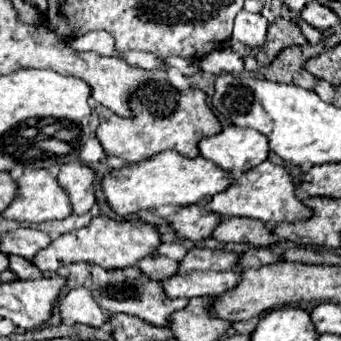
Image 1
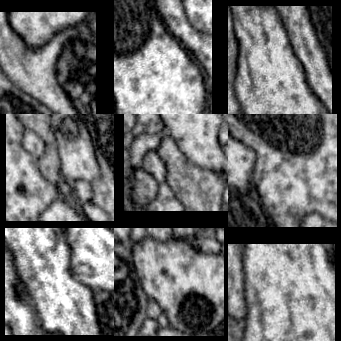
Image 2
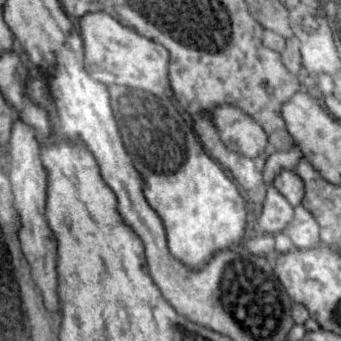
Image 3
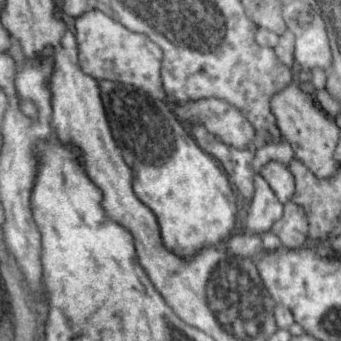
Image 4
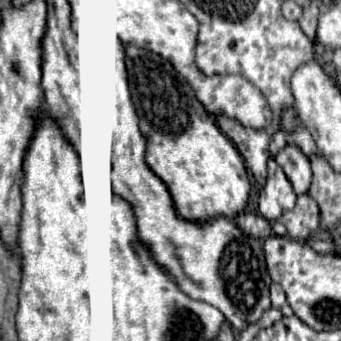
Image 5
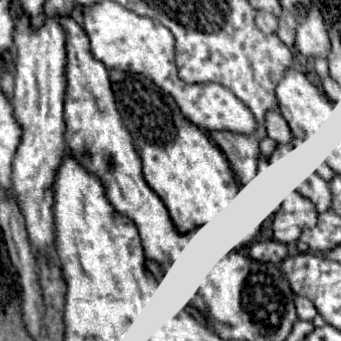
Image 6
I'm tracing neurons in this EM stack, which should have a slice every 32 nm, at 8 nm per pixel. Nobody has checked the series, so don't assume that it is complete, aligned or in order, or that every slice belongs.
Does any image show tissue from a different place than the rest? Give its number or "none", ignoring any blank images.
1

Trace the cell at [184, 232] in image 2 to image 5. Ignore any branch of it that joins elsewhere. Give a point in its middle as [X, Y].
[338, 194]

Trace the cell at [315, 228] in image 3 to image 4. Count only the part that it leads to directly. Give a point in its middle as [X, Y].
[293, 230]

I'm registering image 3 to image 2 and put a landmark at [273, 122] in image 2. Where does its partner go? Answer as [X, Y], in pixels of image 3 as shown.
[181, 23]

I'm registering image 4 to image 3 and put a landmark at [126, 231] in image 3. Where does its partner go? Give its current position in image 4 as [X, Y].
[116, 226]

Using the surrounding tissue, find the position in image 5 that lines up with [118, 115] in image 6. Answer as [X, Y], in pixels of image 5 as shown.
[130, 93]

